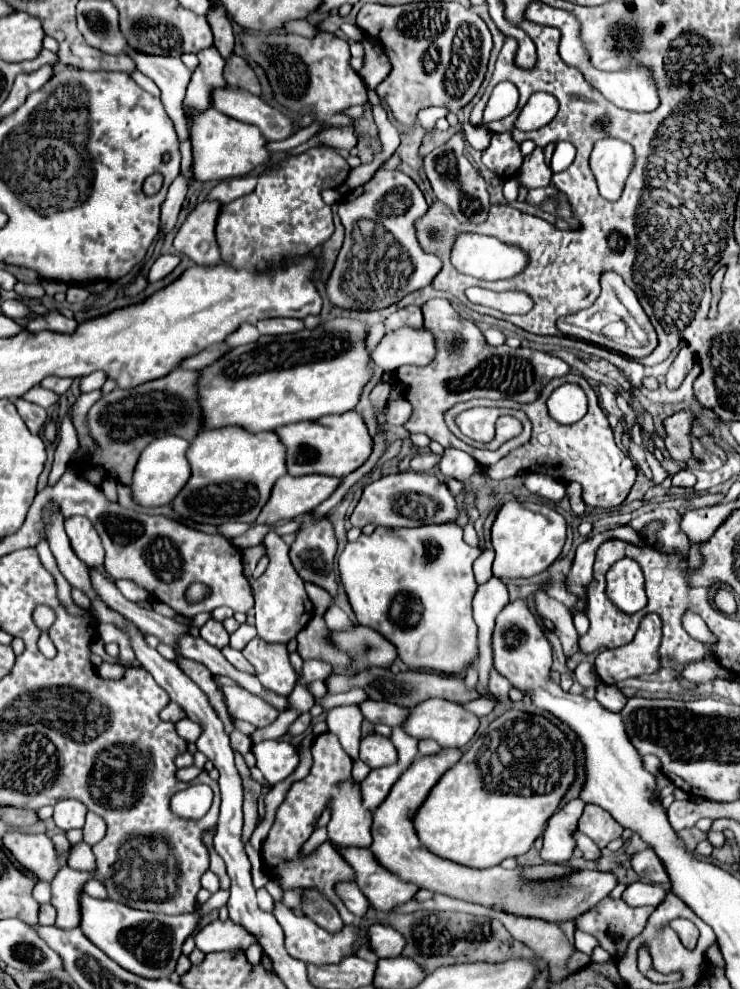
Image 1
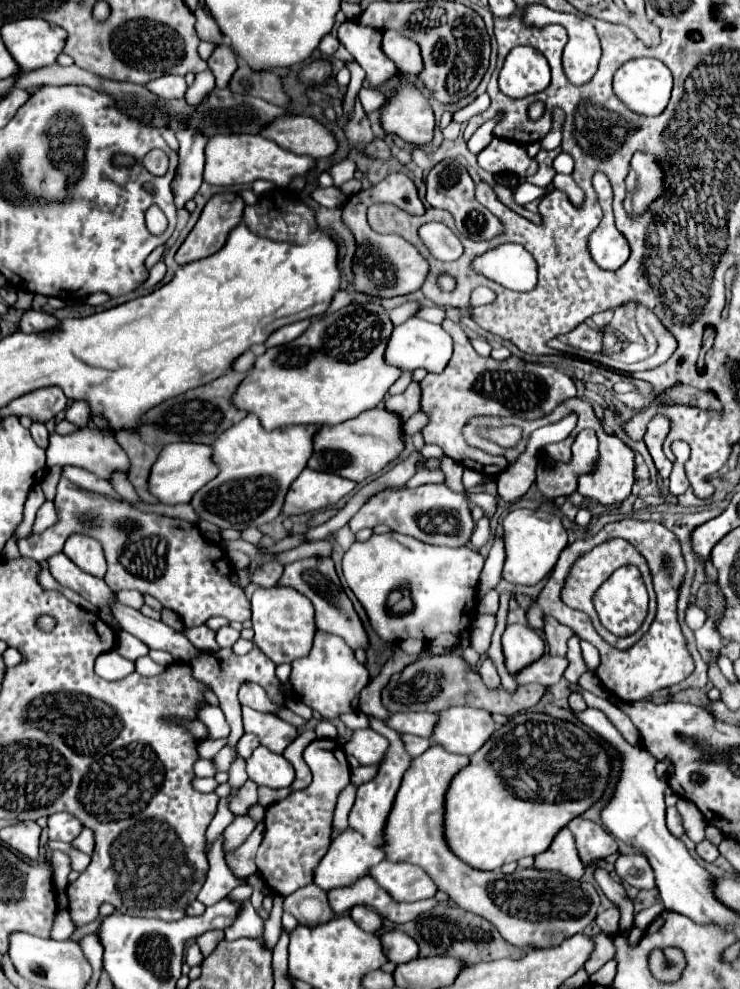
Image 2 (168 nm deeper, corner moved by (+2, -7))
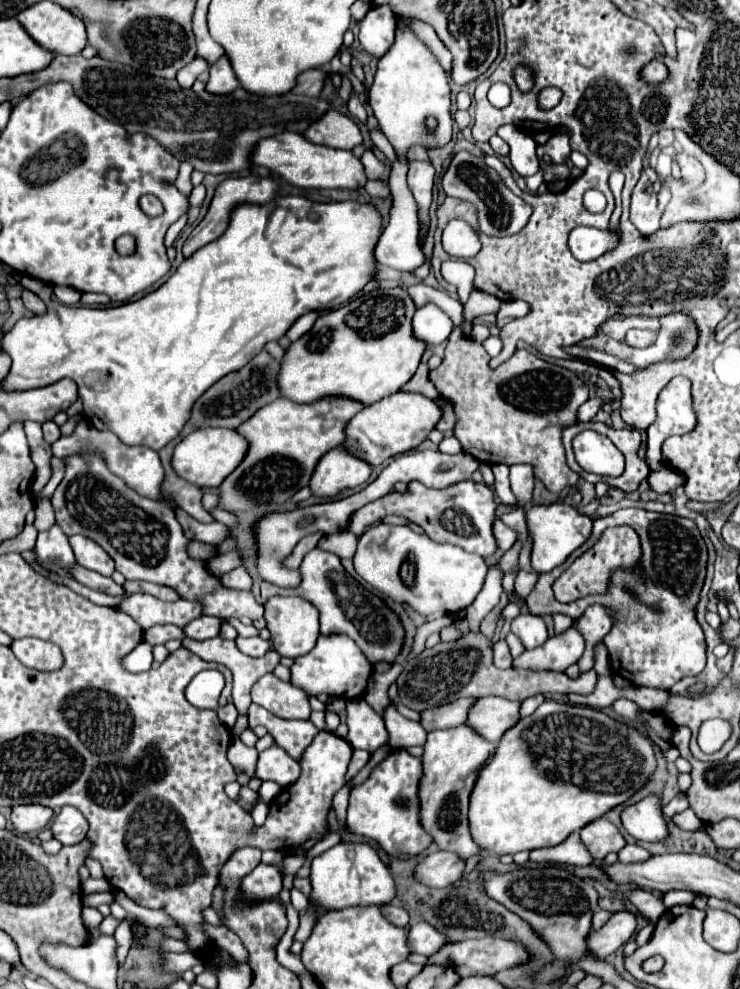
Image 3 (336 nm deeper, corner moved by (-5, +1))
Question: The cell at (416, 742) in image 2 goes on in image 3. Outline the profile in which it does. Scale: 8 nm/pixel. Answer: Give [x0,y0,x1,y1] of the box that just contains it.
[384,703,426,749]

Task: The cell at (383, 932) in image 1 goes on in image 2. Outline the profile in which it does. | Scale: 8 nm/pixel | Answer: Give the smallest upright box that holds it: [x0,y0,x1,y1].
[379,929,419,965]

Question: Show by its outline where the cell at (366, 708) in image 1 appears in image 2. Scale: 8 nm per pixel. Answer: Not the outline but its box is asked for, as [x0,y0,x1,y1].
[385,713,437,737]

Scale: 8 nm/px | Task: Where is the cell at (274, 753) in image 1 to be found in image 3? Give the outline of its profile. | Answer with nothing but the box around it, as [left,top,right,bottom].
[256,745,300,787]

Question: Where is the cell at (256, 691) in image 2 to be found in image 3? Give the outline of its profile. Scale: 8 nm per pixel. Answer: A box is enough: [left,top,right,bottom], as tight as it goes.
[252,673,312,719]

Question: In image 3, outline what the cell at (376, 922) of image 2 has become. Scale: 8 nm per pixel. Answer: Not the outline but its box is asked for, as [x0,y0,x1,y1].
[382,905,410,927]

